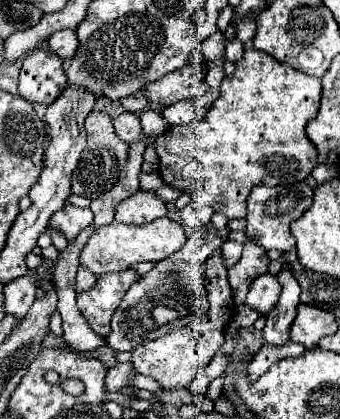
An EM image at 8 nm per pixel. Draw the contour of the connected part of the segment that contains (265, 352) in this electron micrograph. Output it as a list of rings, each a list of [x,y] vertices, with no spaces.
[[[290,342],[280,347],[264,345],[256,354],[254,361],[248,367],[248,380],[255,382],[266,373],[270,366],[281,359],[302,355],[302,345]]]

